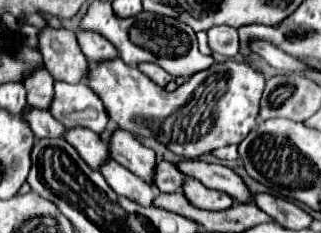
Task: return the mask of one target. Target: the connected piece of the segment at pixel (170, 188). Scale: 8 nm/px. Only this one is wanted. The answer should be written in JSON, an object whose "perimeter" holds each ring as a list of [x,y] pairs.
{"perimeter":[[[157,162],[155,168],[155,186],[159,188],[159,192],[175,192],[179,190],[183,184],[183,174],[175,168],[175,164],[171,162]]]}

